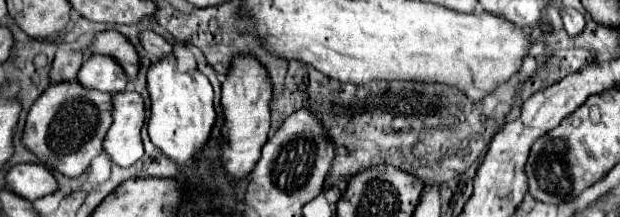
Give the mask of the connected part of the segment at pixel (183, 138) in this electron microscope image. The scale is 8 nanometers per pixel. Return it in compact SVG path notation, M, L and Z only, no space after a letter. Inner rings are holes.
M169 53L151 63L147 69L147 91L151 97L151 115L147 123L149 137L177 165L185 165L205 145L215 123L213 87L209 79L197 69L181 73L175 53Z

